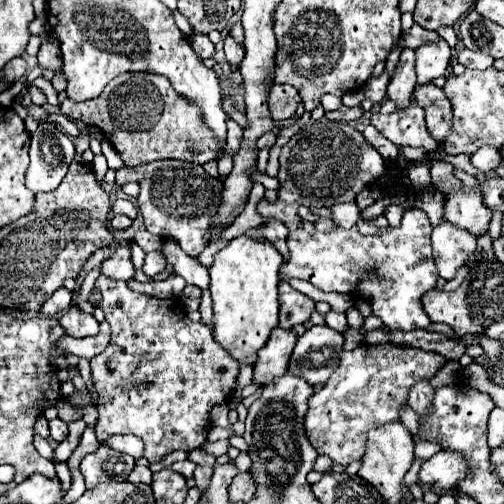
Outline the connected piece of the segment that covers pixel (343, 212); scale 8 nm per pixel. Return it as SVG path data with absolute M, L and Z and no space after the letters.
M336 203L336 207L330 207L332 211L332 221L336 227L350 229L358 221L358 205L356 203Z

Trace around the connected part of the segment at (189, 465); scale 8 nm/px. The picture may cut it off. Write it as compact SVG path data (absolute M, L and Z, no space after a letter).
M184 459L184 461L176 461L176 463L172 463L172 469L178 471L180 475L184 475L186 479L190 479L192 473L194 473L194 469L196 469L196 463L190 461L190 459Z

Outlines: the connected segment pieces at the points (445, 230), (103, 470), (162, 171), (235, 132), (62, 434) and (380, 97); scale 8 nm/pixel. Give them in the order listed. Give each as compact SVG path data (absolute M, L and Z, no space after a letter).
M442 221L432 229L432 249L438 273L448 281L464 265L468 255L474 253L476 237L462 227Z
M108 445L86 455L80 463L80 471L86 479L86 487L96 487L104 481L126 481L134 467L134 457L118 453Z
M176 159L144 163L132 169L136 169L136 181L140 183L138 209L146 229L154 235L174 239L184 253L198 257L212 237L212 221L224 191L222 179L210 177L202 165L180 163Z
M228 119L226 125L228 125L228 149L232 149L232 153L234 153L240 149L240 145L244 141L244 129L232 119Z
M52 419L52 421L50 421L50 437L60 443L60 441L66 439L66 435L68 435L66 423L64 423L62 419Z
M384 71L384 75L380 77L370 77L366 81L366 85L362 87L364 91L364 97L370 99L374 105L380 105L384 99L386 99L386 87L388 87L388 73Z

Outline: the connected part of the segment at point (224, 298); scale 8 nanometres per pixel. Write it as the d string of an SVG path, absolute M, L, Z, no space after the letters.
M252 237L228 241L216 255L210 271L210 293L214 303L214 339L238 361L252 365L256 351L264 347L268 335L278 327L278 269L284 257L272 243Z

